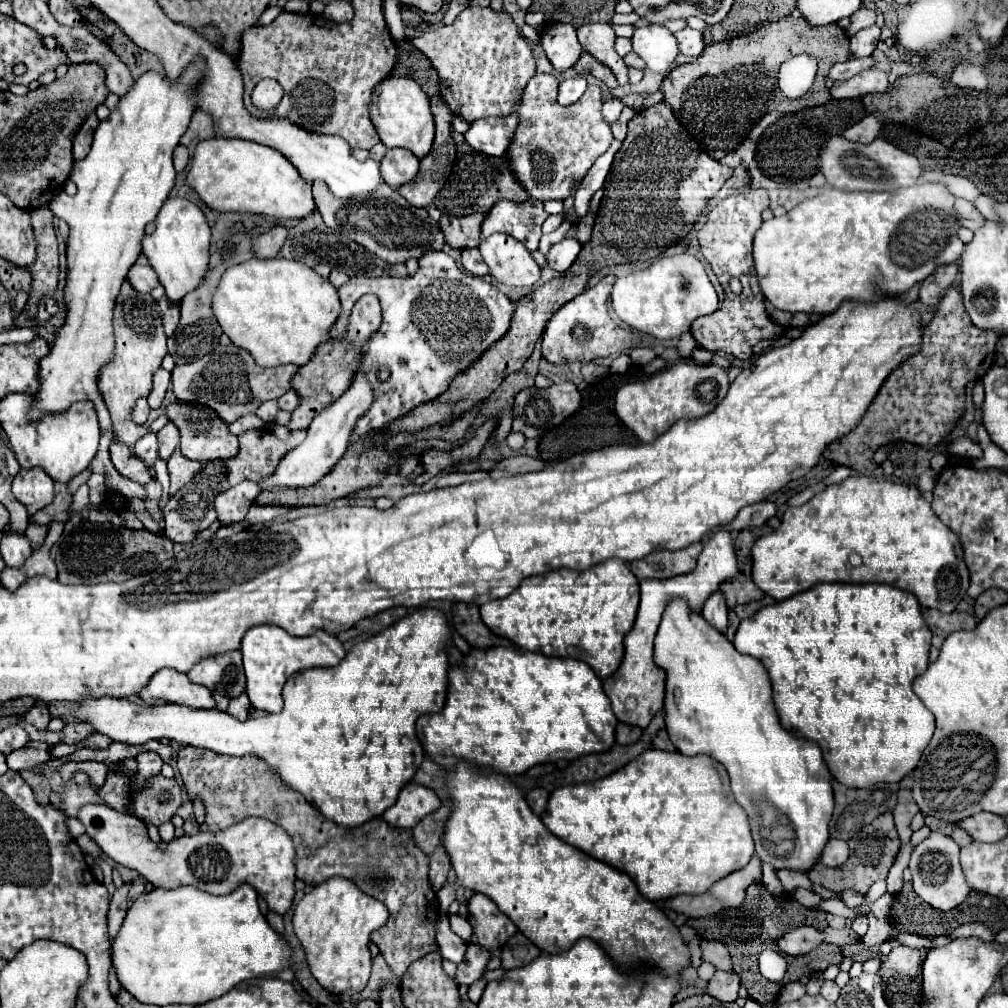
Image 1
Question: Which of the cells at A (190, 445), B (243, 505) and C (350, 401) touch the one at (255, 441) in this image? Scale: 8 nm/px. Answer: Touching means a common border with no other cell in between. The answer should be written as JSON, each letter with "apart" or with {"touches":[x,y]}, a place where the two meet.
{"A":{"touches":[236,454]},"B":{"touches":[244,480]},"C":{"touches":[278,464]}}

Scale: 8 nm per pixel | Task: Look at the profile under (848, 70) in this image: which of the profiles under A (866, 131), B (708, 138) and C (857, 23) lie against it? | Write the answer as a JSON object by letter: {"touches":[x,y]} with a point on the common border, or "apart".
{"A":"apart","B":{"touches":[834,64]},"C":"apart"}

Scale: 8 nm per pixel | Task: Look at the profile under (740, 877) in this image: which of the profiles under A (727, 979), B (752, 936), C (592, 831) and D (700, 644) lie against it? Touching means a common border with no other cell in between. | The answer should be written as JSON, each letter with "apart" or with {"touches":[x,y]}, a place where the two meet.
{"A":"apart","B":{"touches":[744,896]},"C":{"touches":[730,872]},"D":{"touches":[759,857]}}

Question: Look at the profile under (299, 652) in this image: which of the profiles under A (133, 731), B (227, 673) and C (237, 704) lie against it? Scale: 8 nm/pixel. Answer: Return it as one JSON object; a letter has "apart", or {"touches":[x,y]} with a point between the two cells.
{"A":{"touches":[298,672]},"B":{"touches":[243,669]},"C":{"touches":[249,700]}}

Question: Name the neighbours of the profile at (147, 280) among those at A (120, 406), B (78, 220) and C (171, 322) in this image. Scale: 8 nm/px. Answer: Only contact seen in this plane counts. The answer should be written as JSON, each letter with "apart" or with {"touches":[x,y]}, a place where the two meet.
{"A":{"touches":[135,289]},"B":{"touches":[129,270]},"C":"apart"}

